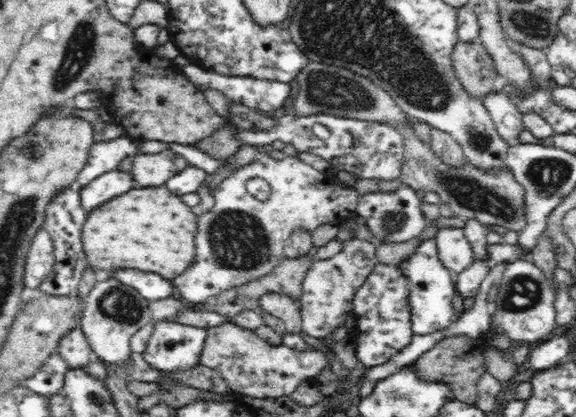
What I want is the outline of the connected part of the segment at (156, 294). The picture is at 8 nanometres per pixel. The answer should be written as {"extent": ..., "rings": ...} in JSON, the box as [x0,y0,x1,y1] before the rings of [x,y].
{"extent":[110,268,173,300],"rings":[[[121,268],[121,270],[112,270],[110,278],[121,281],[121,284],[131,286],[147,300],[161,300],[161,298],[167,298],[173,294],[172,281],[161,277],[159,274],[153,274],[153,272]]]}

